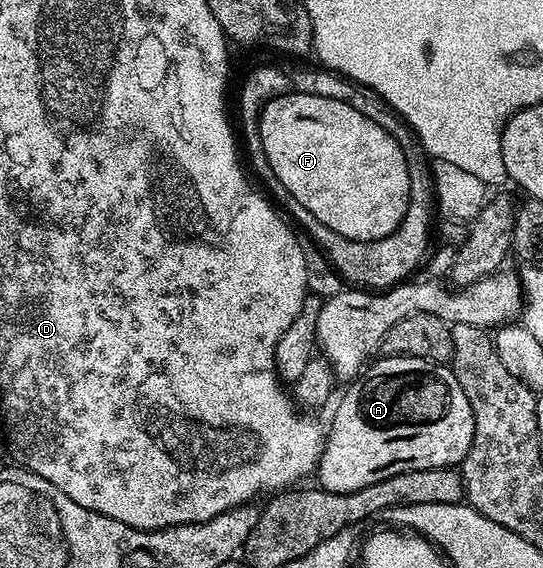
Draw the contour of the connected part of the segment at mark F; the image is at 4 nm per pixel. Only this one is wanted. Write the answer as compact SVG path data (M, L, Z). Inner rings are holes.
M288 91L282 96L272 98L263 106L262 113L259 114L259 134L264 154L267 155L268 165L276 174L276 178L284 184L284 188L291 192L292 197L296 198L301 206L304 206L313 217L318 218L329 229L336 230L344 238L368 242L369 240L383 239L400 226L400 222L408 210L408 166L404 162L404 150L400 150L396 138L392 138L392 134L388 130L384 130L376 122L372 122L367 116L360 114L360 110L348 106L348 102L340 102L336 98L327 96Z

